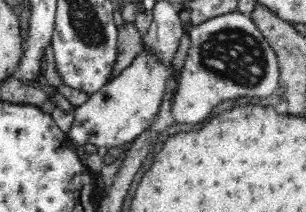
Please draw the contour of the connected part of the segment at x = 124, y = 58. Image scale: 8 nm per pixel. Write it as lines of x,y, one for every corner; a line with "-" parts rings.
124,21
119,26
117,47
118,58
116,58
114,68
112,68
114,69
112,78
119,75
125,68
128,68
143,50
143,34
138,30
135,23

